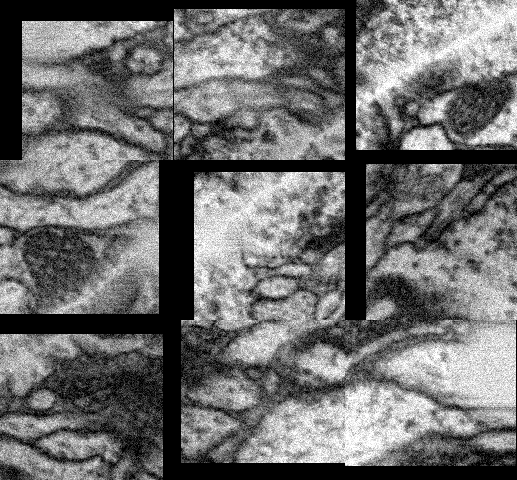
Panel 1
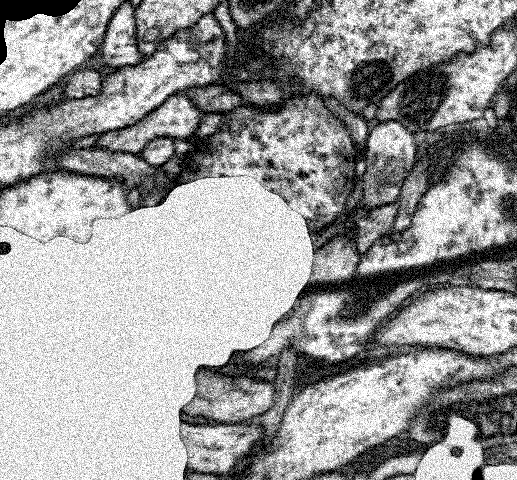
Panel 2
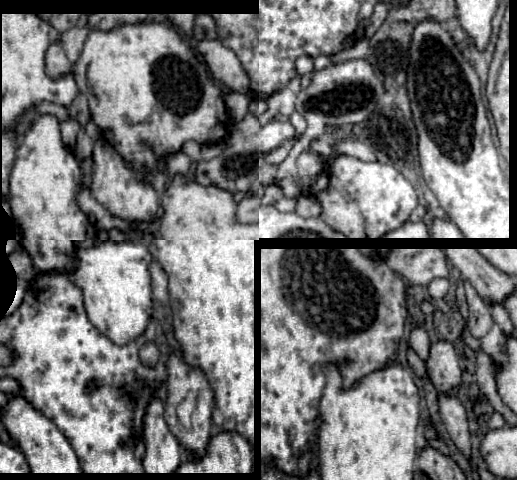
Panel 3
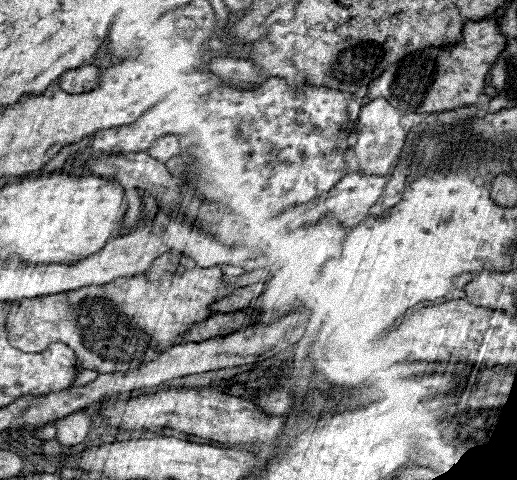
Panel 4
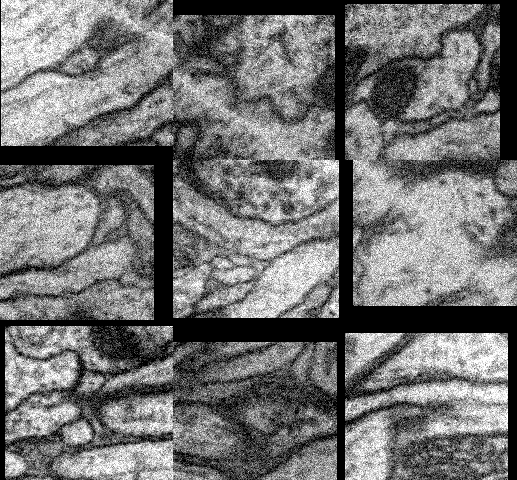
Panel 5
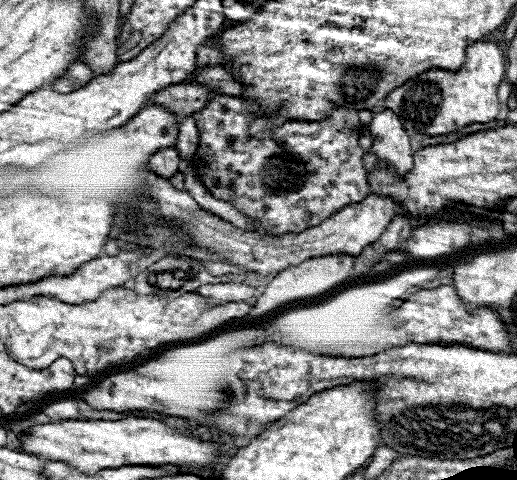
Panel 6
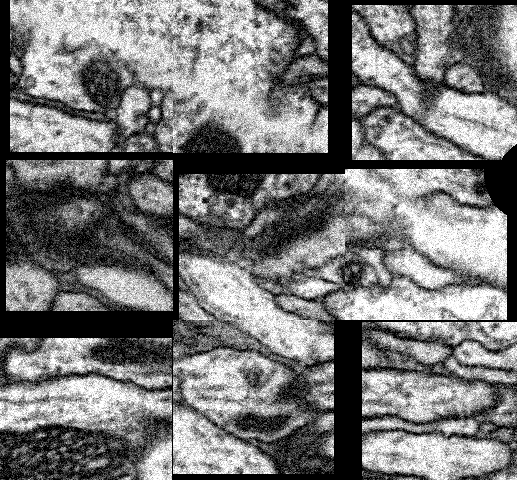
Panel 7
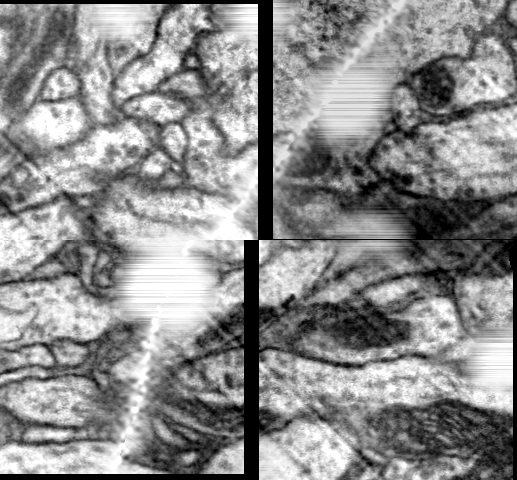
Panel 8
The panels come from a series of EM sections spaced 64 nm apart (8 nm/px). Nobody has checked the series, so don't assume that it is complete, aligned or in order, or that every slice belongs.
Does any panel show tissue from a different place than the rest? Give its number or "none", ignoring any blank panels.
3

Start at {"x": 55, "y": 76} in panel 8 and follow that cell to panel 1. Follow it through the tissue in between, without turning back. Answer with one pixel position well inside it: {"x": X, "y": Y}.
{"x": 143, "y": 61}

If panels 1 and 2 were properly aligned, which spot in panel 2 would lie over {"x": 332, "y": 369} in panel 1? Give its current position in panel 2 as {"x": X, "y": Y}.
{"x": 344, "y": 350}

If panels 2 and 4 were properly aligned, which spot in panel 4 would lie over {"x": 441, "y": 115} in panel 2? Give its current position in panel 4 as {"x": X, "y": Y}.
{"x": 433, "y": 97}

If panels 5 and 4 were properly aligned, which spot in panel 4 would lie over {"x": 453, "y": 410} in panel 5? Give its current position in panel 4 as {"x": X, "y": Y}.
{"x": 450, "y": 385}

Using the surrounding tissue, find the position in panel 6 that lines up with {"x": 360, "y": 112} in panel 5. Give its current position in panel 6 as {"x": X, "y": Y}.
{"x": 387, "y": 122}

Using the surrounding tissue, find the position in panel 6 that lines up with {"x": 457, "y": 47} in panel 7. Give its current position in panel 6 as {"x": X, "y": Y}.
{"x": 77, "y": 47}

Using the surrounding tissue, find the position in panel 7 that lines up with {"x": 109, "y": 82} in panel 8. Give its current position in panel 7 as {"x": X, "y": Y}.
{"x": 417, "y": 78}

